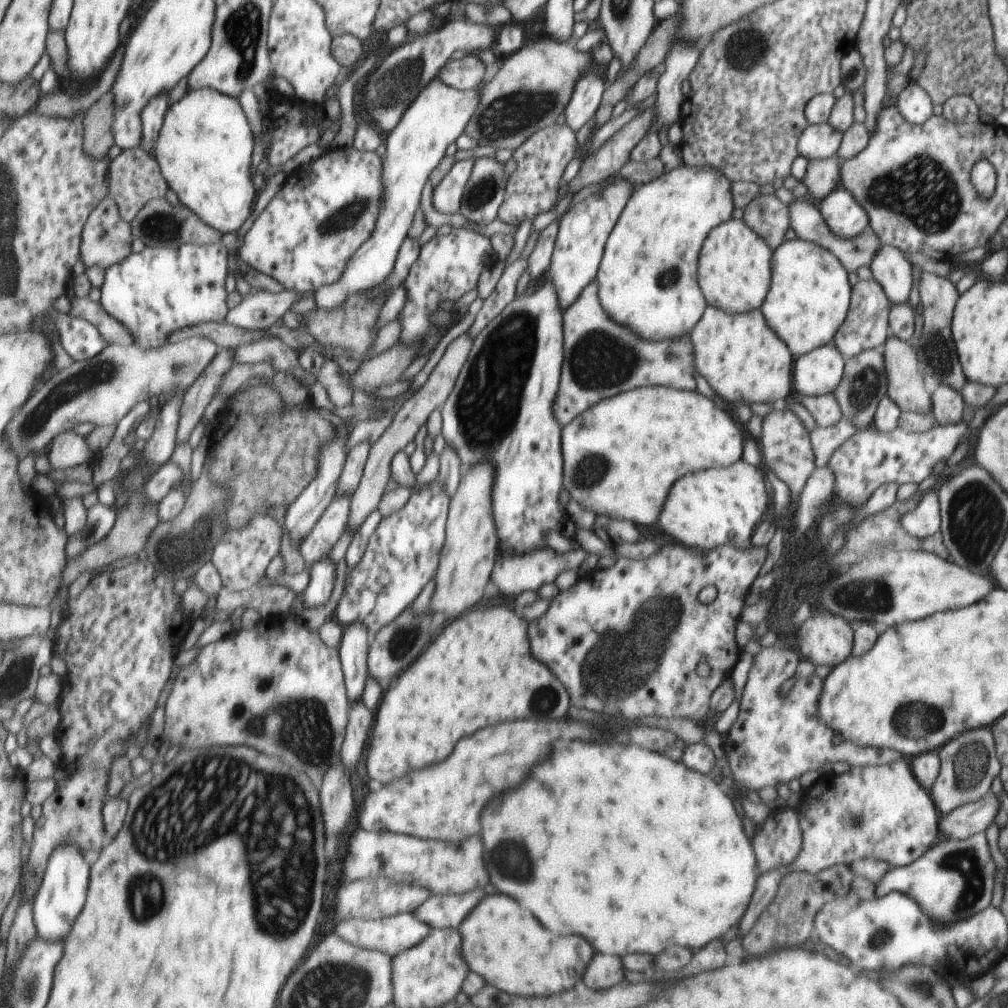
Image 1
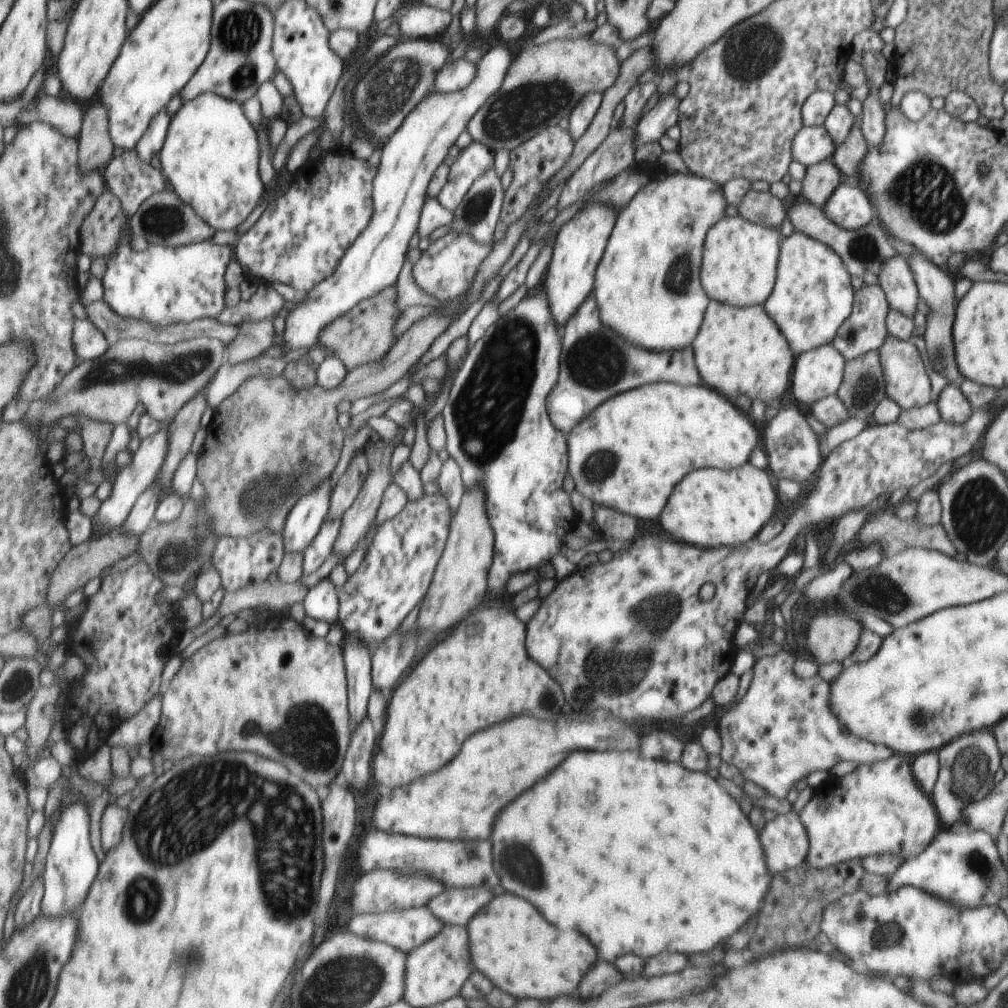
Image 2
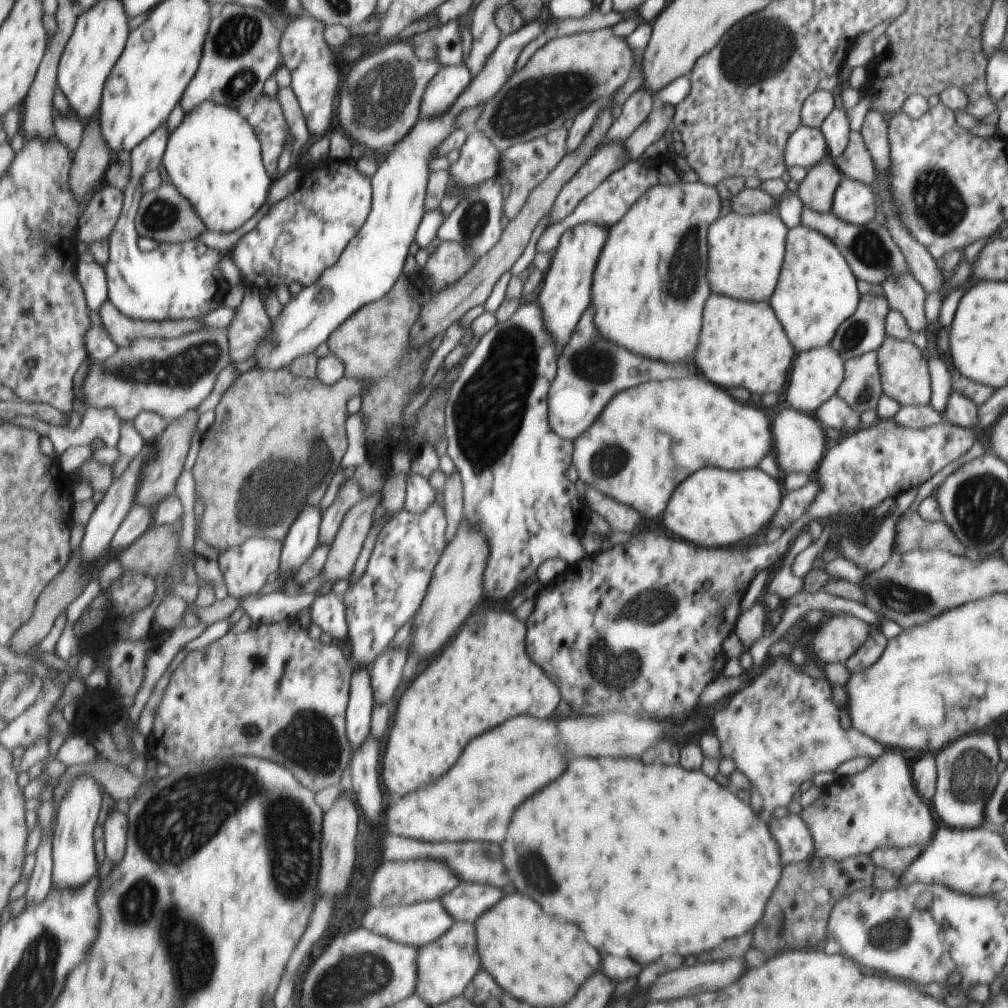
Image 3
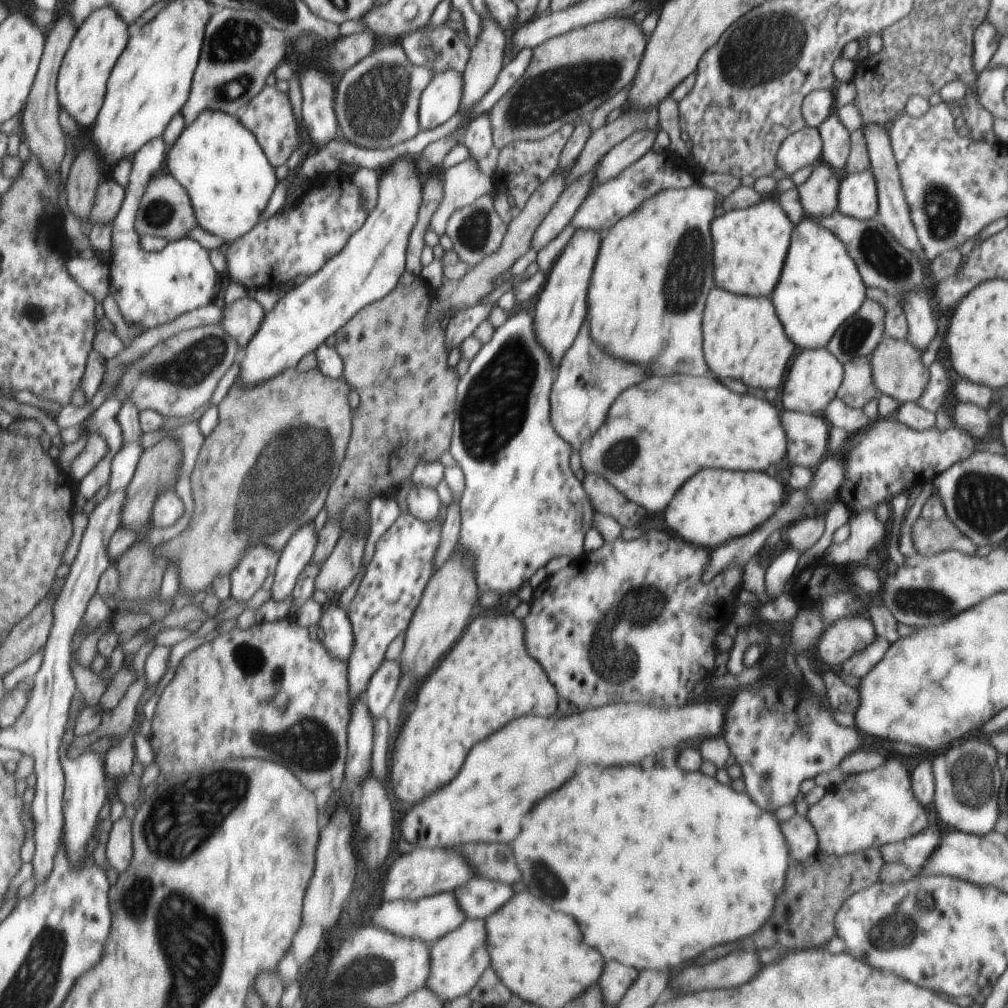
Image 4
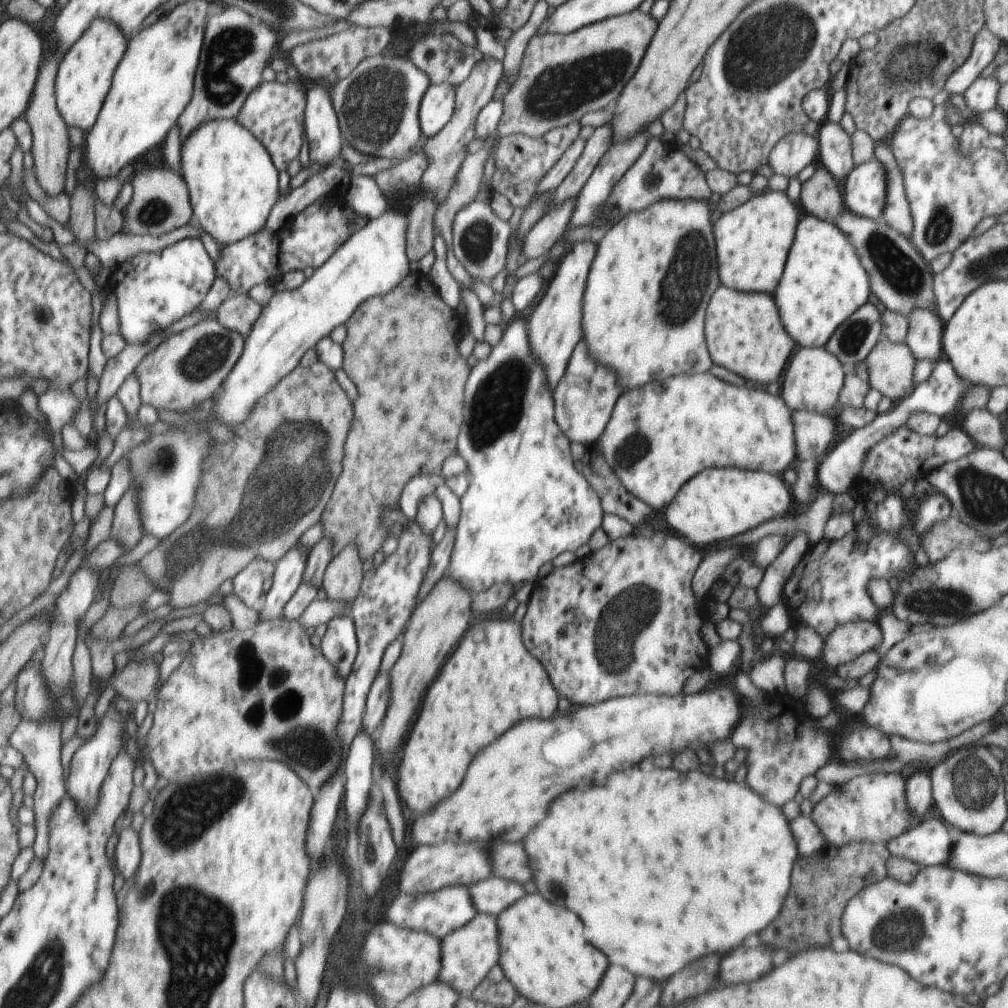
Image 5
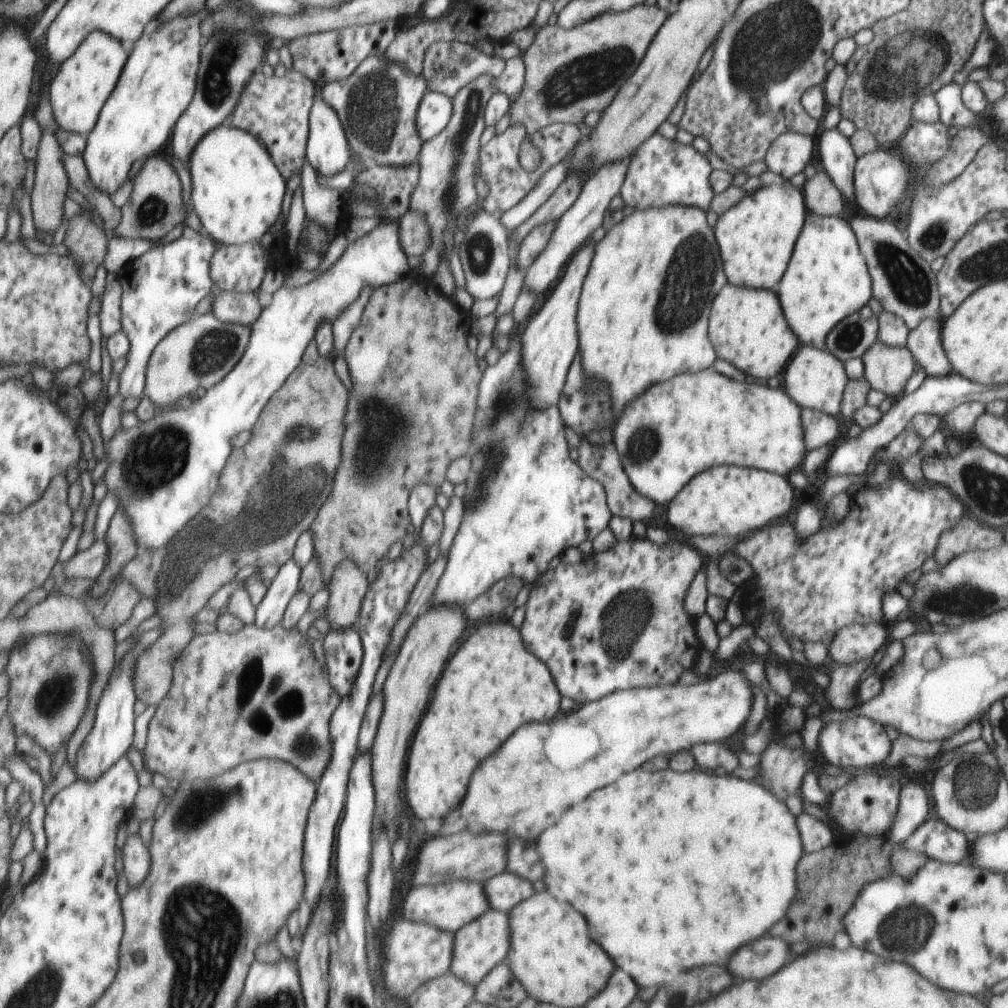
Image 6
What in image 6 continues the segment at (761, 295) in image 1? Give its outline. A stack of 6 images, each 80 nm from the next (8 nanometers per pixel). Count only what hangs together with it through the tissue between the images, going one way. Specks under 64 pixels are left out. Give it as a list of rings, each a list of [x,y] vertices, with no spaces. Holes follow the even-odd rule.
[[[785,180],[780,185],[762,186],[717,216],[713,232],[720,245],[726,282],[736,287],[765,289],[775,293],[787,270],[788,260],[807,210],[803,195]]]

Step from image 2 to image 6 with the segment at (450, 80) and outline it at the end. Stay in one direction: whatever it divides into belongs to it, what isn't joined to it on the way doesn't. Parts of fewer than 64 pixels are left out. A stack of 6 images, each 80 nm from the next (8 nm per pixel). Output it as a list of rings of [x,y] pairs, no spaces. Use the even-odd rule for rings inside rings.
[[[439,91],[425,92],[416,112],[416,128],[421,140],[439,135],[452,116],[452,99]]]

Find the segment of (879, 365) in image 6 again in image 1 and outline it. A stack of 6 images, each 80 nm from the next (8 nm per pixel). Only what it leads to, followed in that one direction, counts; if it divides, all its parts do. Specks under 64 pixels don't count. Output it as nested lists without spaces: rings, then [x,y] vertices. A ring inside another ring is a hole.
[[[896,336],[885,339],[880,349],[884,357],[884,368],[887,370],[887,395],[899,407],[900,412],[912,412],[927,415],[930,412],[929,394],[923,390],[923,378],[917,370],[917,360],[920,360],[915,348],[909,342],[897,340]]]

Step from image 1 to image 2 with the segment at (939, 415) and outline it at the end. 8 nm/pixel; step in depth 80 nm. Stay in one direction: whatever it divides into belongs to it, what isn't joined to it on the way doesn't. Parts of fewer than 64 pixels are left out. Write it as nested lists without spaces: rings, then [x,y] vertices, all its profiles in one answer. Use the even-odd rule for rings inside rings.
[[[947,383],[945,388],[939,392],[936,406],[940,421],[953,424],[963,424],[973,412],[969,402],[953,383]]]

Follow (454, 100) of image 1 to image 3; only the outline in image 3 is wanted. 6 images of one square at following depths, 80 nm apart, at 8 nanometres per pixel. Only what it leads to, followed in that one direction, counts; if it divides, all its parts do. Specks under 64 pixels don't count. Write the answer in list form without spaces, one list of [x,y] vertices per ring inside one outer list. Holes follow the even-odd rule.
[[[537,19],[524,23],[514,33],[501,38],[491,58],[484,64],[483,71],[472,77],[471,82],[456,102],[444,115],[420,118],[416,126],[408,132],[395,147],[385,151],[380,167],[372,176],[372,214],[360,230],[360,234],[348,244],[337,264],[325,271],[323,276],[310,287],[302,287],[299,294],[290,300],[274,323],[269,338],[256,352],[254,368],[282,369],[304,355],[311,354],[327,343],[327,339],[347,319],[351,319],[366,304],[383,298],[392,290],[393,282],[400,278],[403,260],[409,244],[413,242],[417,224],[423,212],[423,196],[429,168],[427,162],[437,156],[436,150],[445,139],[457,129],[456,118],[461,111],[472,109],[487,102],[503,86],[516,66],[516,58],[521,49],[538,37],[545,28],[545,20]]]

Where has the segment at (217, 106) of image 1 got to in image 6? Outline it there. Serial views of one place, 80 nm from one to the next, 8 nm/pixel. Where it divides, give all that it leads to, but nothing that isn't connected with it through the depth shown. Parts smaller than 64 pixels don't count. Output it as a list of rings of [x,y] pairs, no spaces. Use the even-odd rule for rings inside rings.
[[[231,123],[209,131],[192,152],[188,164],[193,209],[208,234],[219,245],[259,241],[277,222],[285,180],[268,148],[252,133]]]

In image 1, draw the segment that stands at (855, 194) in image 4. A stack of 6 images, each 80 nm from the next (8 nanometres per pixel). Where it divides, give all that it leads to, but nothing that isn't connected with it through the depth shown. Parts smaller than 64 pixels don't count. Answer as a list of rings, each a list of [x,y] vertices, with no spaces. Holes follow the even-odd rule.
[[[841,186],[820,200],[819,214],[829,226],[831,234],[851,238],[869,224],[868,214],[849,189]]]

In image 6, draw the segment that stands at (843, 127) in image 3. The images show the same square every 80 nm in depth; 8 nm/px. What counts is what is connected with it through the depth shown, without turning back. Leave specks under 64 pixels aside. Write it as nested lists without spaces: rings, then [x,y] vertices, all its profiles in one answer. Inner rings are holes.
[[[837,127],[818,134],[817,152],[819,162],[831,182],[853,205],[852,176],[856,156],[853,154],[849,139],[839,133]]]

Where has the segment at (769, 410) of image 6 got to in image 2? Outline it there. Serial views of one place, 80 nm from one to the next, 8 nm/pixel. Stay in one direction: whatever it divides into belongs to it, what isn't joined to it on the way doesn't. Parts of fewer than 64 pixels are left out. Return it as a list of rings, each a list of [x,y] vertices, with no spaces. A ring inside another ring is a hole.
[[[653,382],[618,393],[565,435],[569,444],[569,476],[574,478],[574,489],[583,498],[637,520],[651,522],[663,510],[671,486],[675,486],[687,472],[706,467],[731,470],[747,464],[747,456],[761,436],[753,420],[745,418],[747,415],[703,383]]]

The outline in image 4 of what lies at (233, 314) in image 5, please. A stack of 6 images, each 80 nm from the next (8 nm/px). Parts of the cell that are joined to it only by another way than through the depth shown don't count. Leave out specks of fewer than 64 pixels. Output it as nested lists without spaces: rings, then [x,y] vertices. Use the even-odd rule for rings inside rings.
[[[255,298],[237,299],[224,308],[223,328],[237,341],[241,354],[259,332],[266,314]]]

